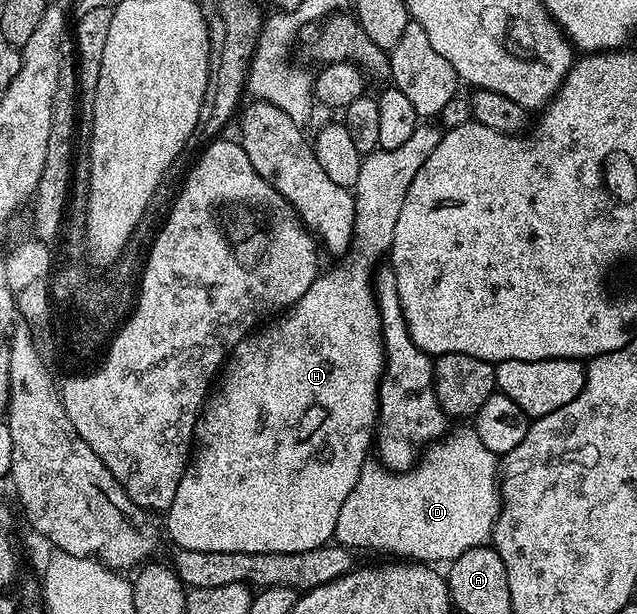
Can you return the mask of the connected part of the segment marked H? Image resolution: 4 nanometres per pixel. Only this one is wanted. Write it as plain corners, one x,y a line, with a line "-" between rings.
430,122
419,123
417,130
412,134
412,138
408,138
408,142
404,142
404,146
396,146
396,150
375,150
363,159
360,166
360,178
356,178
352,189
354,194
354,239
352,247
341,257
342,260
335,268
330,268
319,274
312,282
312,286
308,286
308,290
304,290
304,294
291,307
285,309
273,321
275,322
271,328
263,327
261,331
255,330
250,333
246,339
241,340
239,344
230,353
224,367
220,372
220,384
222,380
222,388
215,387
211,391
207,401
202,406
201,413
198,417
198,424
194,428
194,438
196,447
193,449
192,455
186,466
186,473
180,478
180,486
176,486
176,498
172,498
170,507
165,509
166,516
166,532
175,540
178,548
187,548
188,550
204,550
205,552
247,552
248,554
256,554
257,552
307,552
313,548
320,548
329,545
334,540
334,531
336,530
336,514
340,514
340,506
344,506
344,498
348,498
348,494
352,494
352,486
356,486
356,482
362,473
362,467
368,463
369,454
372,452
372,445
376,440
376,425
378,423
378,388
382,382
382,374
386,366
386,341
382,339
382,314
378,310
378,298
374,294
374,282
376,279
376,269
379,267
378,259
385,257
389,253
392,246
392,238
396,230
396,222
400,222
400,210
404,210
404,198
408,194
408,186
412,186
412,178
416,178
416,174
420,174
420,170
424,166
424,162
428,162
428,154
432,154
432,150
436,150
436,146
442,141
442,132
434,129

